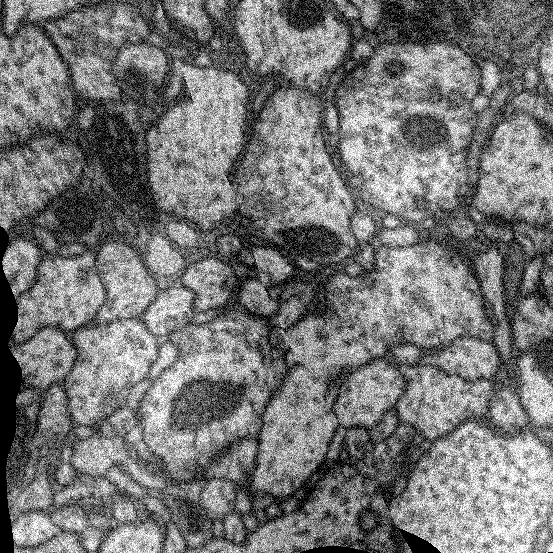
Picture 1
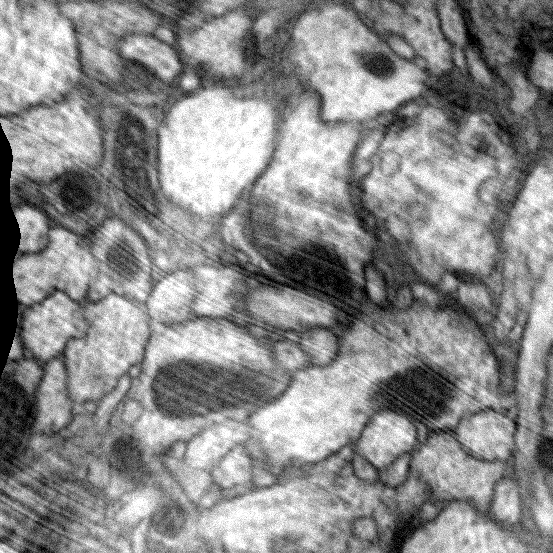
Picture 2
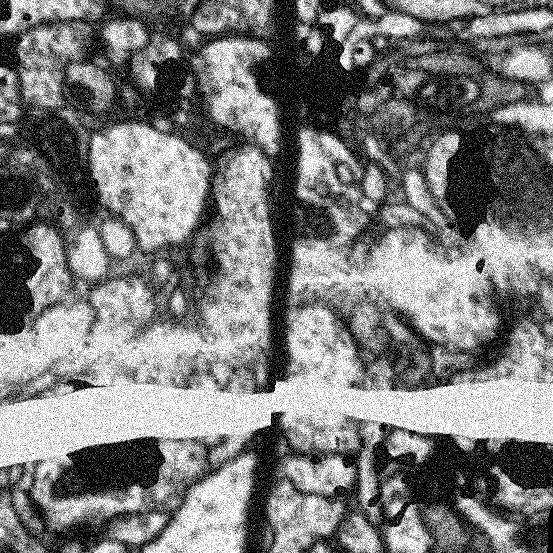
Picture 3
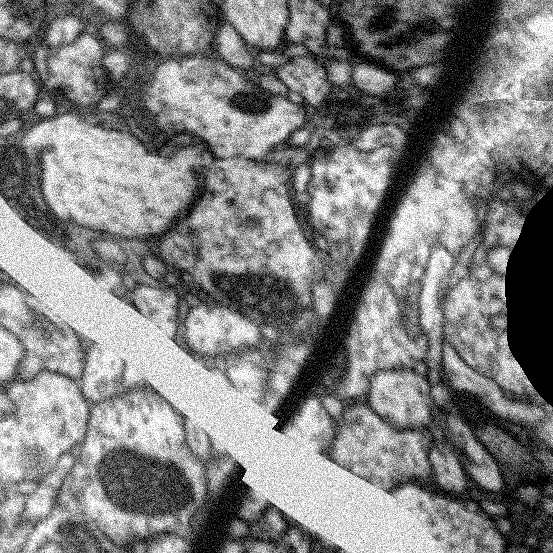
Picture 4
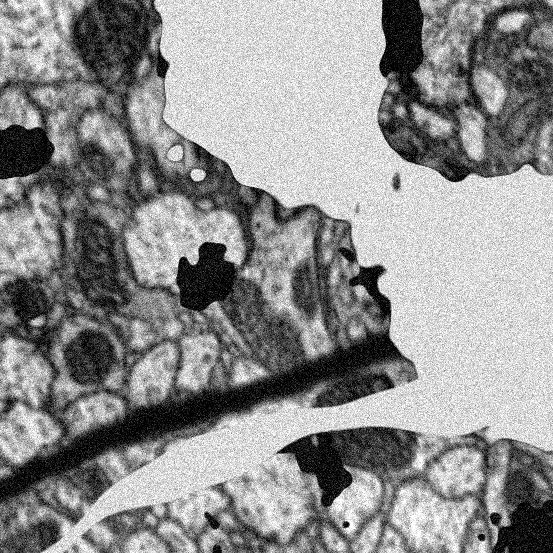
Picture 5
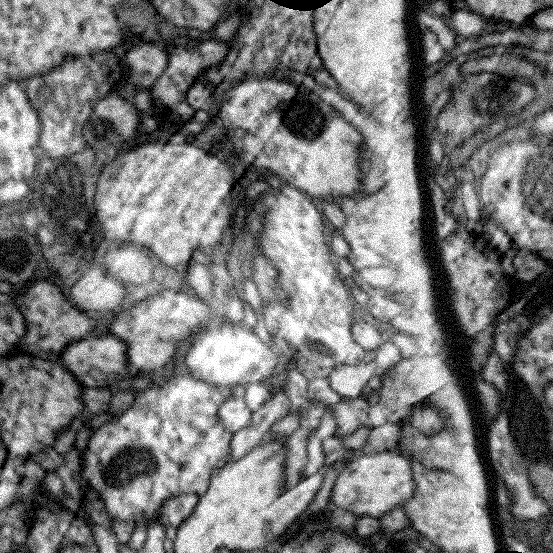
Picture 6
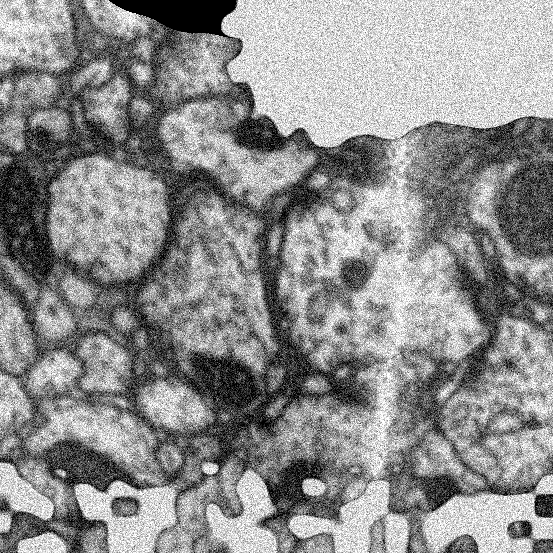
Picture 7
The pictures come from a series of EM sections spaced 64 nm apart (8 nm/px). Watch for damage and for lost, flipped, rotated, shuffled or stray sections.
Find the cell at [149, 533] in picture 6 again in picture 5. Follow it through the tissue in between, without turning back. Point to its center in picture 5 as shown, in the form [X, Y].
[194, 503]

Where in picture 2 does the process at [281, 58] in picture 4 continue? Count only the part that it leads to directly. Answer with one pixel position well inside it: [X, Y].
[391, 7]

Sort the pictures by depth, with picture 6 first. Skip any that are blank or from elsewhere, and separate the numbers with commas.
6, 3, 1, 7, 4, 2, 5

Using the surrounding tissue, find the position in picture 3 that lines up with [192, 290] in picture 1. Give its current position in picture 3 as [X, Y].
[102, 312]

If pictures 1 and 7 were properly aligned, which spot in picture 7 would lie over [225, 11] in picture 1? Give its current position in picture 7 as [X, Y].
[144, 116]

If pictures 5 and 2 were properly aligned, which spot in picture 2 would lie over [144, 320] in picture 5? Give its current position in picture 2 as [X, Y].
[170, 240]

